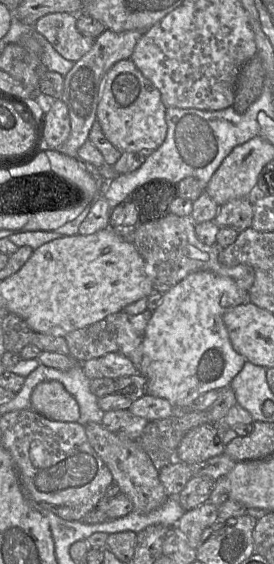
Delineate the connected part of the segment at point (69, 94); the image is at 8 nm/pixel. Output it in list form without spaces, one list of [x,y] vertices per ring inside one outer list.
[[[106,29],[97,39],[91,50],[74,63],[72,69],[64,76],[61,100],[68,108],[71,132],[69,138],[60,146],[52,148],[67,156],[77,158],[78,150],[89,139],[89,132],[97,120],[97,107],[102,96],[105,76],[118,61],[131,58],[137,42],[145,31],[113,32]]]

